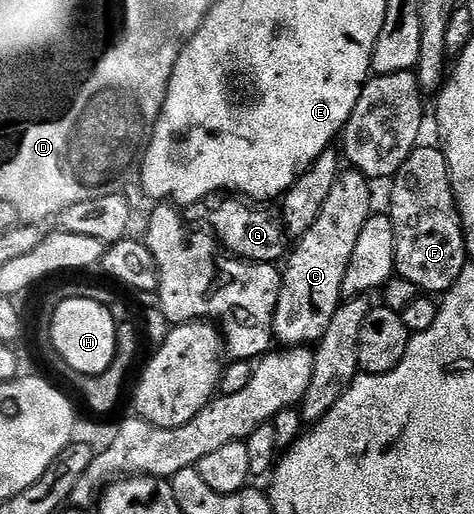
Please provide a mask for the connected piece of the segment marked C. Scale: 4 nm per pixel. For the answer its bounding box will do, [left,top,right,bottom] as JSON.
[272,170,374,346]

